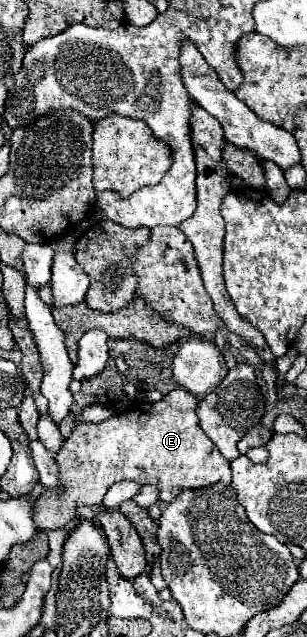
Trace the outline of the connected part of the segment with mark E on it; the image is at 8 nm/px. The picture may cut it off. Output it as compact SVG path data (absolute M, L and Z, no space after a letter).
M176 388L166 394L160 402L134 402L126 412L120 412L104 422L76 422L70 438L62 444L56 462L60 468L60 482L64 492L46 490L34 508L34 520L40 530L58 530L68 526L76 518L78 506L100 506L108 488L120 480L134 480L138 484L154 484L160 490L162 502L172 502L180 490L206 488L216 482L230 484L230 462L220 454L220 450L202 432L196 416L198 400L184 388Z

